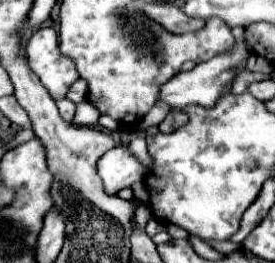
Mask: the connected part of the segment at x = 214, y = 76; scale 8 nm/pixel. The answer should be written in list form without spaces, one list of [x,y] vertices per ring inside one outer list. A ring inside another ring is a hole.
[[[232,28],[232,32],[234,32],[234,38],[236,38],[236,46],[228,54],[220,54],[220,56],[208,60],[208,62],[196,64],[190,72],[178,72],[172,80],[162,84],[162,88],[158,92],[158,100],[168,104],[170,112],[184,112],[186,106],[190,106],[190,104],[214,106],[214,102],[220,98],[222,86],[226,82],[232,82],[234,76],[246,66],[246,58],[252,54],[252,50],[244,40],[244,30],[242,28]]]

